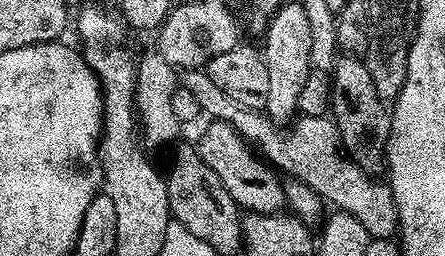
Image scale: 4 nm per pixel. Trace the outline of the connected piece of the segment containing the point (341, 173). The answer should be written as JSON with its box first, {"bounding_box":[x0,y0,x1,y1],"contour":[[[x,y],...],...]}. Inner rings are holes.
{"bounding_box":[179,68,398,239],"contour":[[[205,68],[184,71],[180,75],[179,84],[195,96],[206,115],[213,114],[209,116],[218,122],[230,122],[270,166],[307,184],[334,211],[350,214],[359,220],[370,239],[392,239],[398,233],[397,205],[393,193],[380,177],[363,172],[350,160],[341,145],[341,133],[332,117],[301,116],[292,124],[278,124],[268,114],[247,108],[239,104],[239,100],[231,100],[231,96],[227,96],[227,92],[223,92],[223,88],[218,88],[215,80],[211,80],[208,69]]]}

